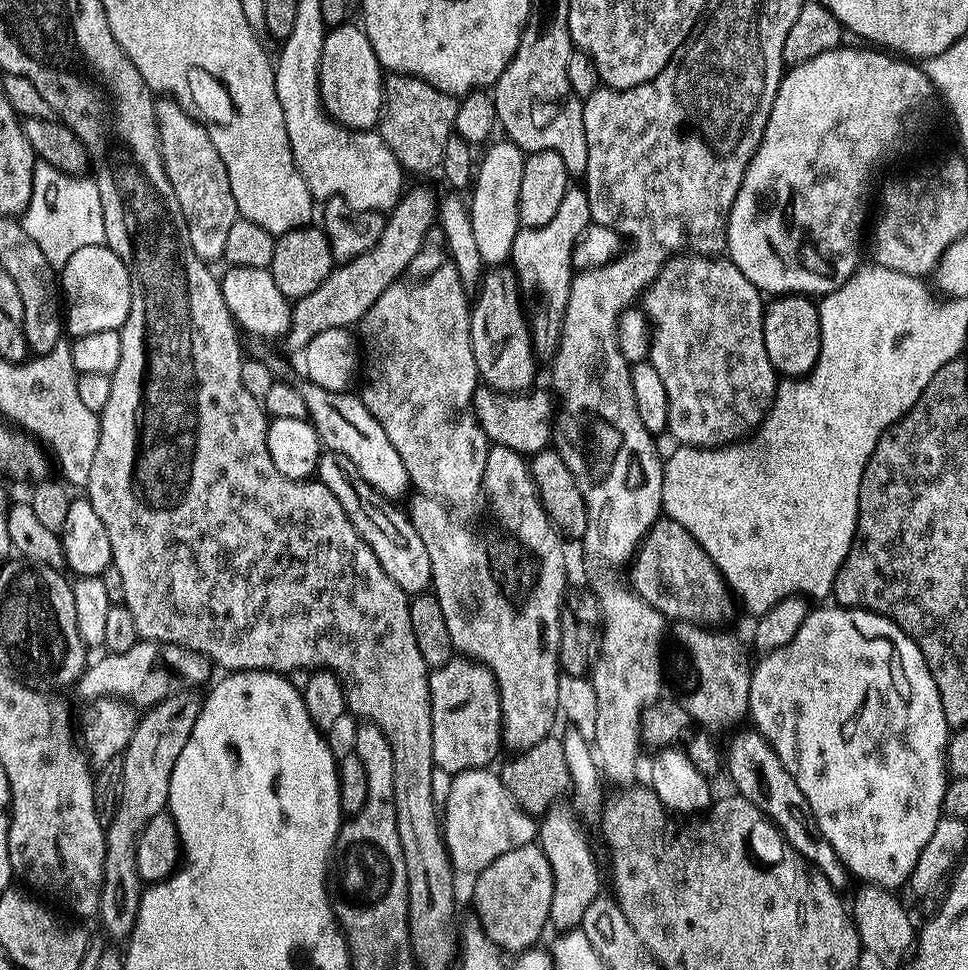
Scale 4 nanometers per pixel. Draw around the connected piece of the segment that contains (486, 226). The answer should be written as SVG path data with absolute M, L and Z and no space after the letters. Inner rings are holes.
M507 138L498 140L483 149L484 156L482 152L470 189L474 239L478 254L482 254L482 262L486 266L504 266L509 263L512 247L522 227L518 218L518 189L522 186L522 166L526 153Z

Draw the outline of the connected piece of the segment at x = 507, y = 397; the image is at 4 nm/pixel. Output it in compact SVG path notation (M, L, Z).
M481 383L476 389L472 405L476 420L492 444L506 446L526 458L549 447L554 440L554 396L551 391L503 392Z

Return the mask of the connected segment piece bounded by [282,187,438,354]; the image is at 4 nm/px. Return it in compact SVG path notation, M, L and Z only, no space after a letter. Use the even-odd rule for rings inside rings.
M409 187L395 208L387 213L378 242L374 242L366 254L358 254L358 258L337 263L318 290L313 290L306 294L306 298L292 304L290 330L282 337L282 344L300 354L311 340L322 334L322 330L351 329L359 325L366 310L378 302L378 294L382 294L382 290L395 284L408 272L410 262L414 262L414 254L425 248L426 230L433 228L437 220L437 193L432 193L428 188Z

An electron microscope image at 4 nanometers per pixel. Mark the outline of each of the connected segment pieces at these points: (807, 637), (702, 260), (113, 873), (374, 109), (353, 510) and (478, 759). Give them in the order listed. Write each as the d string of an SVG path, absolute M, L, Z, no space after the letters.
M813 607L806 622L802 622L798 634L794 634L794 638L790 638L786 646L763 653L759 657L760 661L755 661L750 678L748 716L756 731L768 739L778 758L782 758L782 766L790 770L790 774L798 782L798 790L806 794L806 802L810 802L810 810L814 810L814 818L818 818L818 826L822 834L826 834L826 842L834 846L838 858L849 873L853 877L861 876L861 881L877 884L879 888L896 890L899 884L905 885L909 881L918 862L918 854L926 850L926 842L930 842L934 826L938 826L942 819L942 794L946 794L950 779L946 771L950 729L942 714L942 698L938 698L938 686L934 686L934 678L914 641L897 624L879 616L877 612L868 612L864 608L831 607Z
M677 254L661 266L660 272L652 279L651 284L642 293L642 311L650 325L650 343L648 345L648 361L658 370L666 389L666 398L670 402L670 418L668 419L667 435L673 436L677 445L685 448L723 448L731 446L756 431L764 420L764 415L772 408L772 399L776 397L778 373L766 354L766 338L764 337L765 297L734 266L732 261L719 255L701 256L699 254Z
M196 690L179 692L151 705L145 711L148 713L145 716L143 713L137 719L134 738L130 738L124 755L120 757L120 795L116 797L116 808L112 811L112 819L107 821L104 830L106 862L102 868L98 913L98 921L100 920L105 934L112 940L127 941L136 925L142 891L142 881L138 874L140 835L142 830L146 830L146 822L150 822L154 814L167 809L174 762L178 762L186 742L190 742L194 722L198 722L198 714L203 705L204 696Z
M345 22L325 31L320 59L320 100L328 115L343 128L372 130L379 125L386 99L385 75L374 54L374 46L370 46L370 38L366 38L359 23Z
M321 451L320 461L316 467L316 476L321 484L324 484L342 502L342 510L350 518L354 530L374 550L374 558L386 570L398 586L409 594L424 594L429 591L432 582L432 567L430 558L426 554L426 546L422 543L422 538L418 538L418 530L408 520L407 511L396 509L397 505L393 501L387 500L374 486L370 486L362 478L362 473L358 471L358 466L346 458L346 454L337 452Z
M456 654L442 667L429 671L428 685L436 766L451 774L488 768L491 760L502 752L504 731L500 691L492 671L477 660Z

